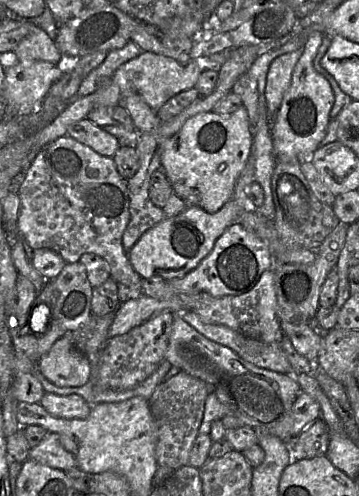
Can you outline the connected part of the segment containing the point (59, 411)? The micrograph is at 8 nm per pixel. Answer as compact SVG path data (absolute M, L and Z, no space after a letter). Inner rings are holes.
M45 392L39 403L49 414L68 420L85 419L89 416L92 408L92 406L78 394L61 396Z

